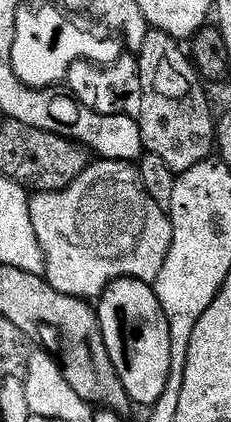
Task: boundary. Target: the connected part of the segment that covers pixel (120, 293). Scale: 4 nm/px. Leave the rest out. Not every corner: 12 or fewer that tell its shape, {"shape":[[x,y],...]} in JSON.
{"shape":[[148,281],[97,297],[101,338],[132,405],[161,398],[169,322]]}

